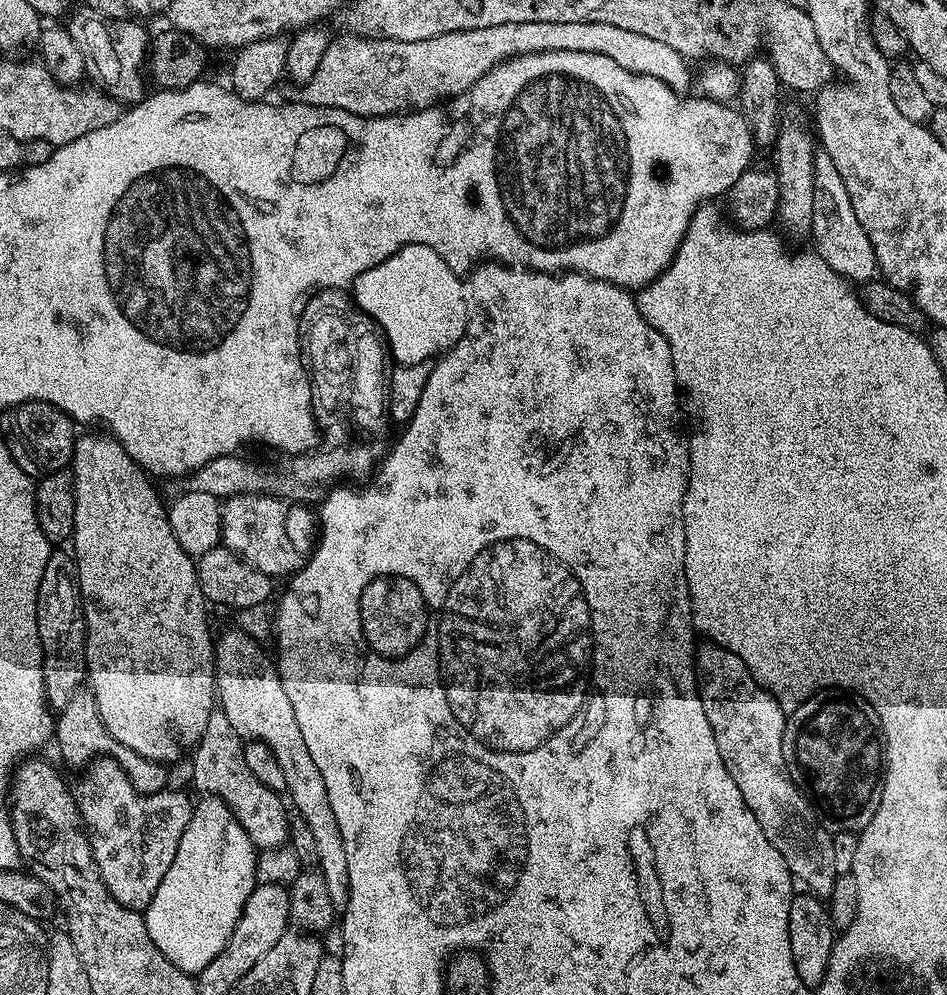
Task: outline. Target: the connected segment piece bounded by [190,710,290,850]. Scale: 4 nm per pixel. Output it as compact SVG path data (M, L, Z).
M214 710L210 714L210 722L206 722L206 730L202 730L202 738L190 756L192 761L191 787L197 788L197 793L205 796L217 796L232 811L234 818L240 823L242 830L246 832L250 842L256 845L257 849L281 848L288 844L289 809L286 804L286 809L284 809L284 804L280 801L282 799L281 793L262 786L262 782L258 782L258 778L254 778L254 774L250 774L250 766L246 766L246 758L244 757L244 746L245 741L234 730L234 726L230 726L230 718L226 718L224 712Z

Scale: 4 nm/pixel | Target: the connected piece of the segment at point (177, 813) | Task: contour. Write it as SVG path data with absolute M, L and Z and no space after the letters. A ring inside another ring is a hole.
M103 756L93 760L83 769L84 785L80 788L80 796L78 792L78 811L88 834L94 862L108 894L123 908L143 910L154 898L154 890L158 890L158 882L162 882L166 870L170 870L170 862L174 862L178 842L182 842L182 830L186 830L190 822L193 801L187 800L185 793L180 790L141 794L130 782L128 773L120 762Z

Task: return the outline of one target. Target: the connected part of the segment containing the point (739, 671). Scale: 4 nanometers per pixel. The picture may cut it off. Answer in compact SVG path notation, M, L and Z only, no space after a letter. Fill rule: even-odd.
M711 642L705 645L696 652L696 671L702 710L706 710L706 718L710 718L718 754L722 754L722 762L726 770L730 770L730 778L738 782L746 806L750 806L754 818L758 818L758 826L762 826L778 854L782 854L793 877L799 883L801 880L811 895L826 898L837 878L832 833L820 825L811 802L801 794L800 787L786 770L786 758L782 758L786 713L779 702L760 687L738 654Z

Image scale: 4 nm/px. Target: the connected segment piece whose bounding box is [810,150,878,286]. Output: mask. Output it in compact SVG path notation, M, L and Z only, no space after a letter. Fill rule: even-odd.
M817 151L814 158L814 218L812 219L811 243L814 251L820 255L822 262L830 266L845 280L856 286L863 286L877 279L876 255L874 246L870 246L870 238L866 238L866 230L862 230L862 222L858 222L858 214L854 214L854 206L850 202L850 193L846 190L846 182L842 182L842 174L838 174L838 166L830 162L830 154Z

